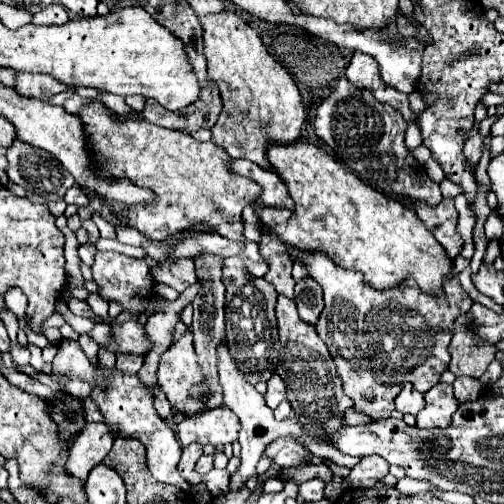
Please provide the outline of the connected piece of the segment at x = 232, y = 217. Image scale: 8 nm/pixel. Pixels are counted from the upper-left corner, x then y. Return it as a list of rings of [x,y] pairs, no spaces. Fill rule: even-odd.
[[[102,102],[84,106],[78,116],[82,116],[82,122],[88,128],[94,164],[102,176],[128,176],[130,180],[138,182],[138,186],[148,186],[156,192],[156,200],[152,204],[138,204],[130,210],[118,202],[104,204],[94,192],[88,192],[92,202],[78,210],[82,220],[90,218],[92,212],[100,212],[108,222],[116,224],[118,220],[110,218],[110,212],[114,210],[126,216],[128,222],[132,222],[142,234],[158,240],[196,224],[208,224],[214,232],[228,240],[244,240],[242,208],[260,202],[262,190],[258,184],[254,184],[254,180],[246,180],[228,172],[230,156],[226,156],[226,152],[212,140],[196,142],[178,130],[166,130],[146,120],[132,122],[122,116],[120,120],[112,120]]]

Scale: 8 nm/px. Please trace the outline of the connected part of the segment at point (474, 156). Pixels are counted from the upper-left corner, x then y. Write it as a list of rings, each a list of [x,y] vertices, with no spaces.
[[[472,136],[470,140],[466,140],[464,144],[464,156],[466,156],[466,162],[470,164],[474,176],[476,176],[476,168],[478,168],[478,160],[482,156],[482,136]]]

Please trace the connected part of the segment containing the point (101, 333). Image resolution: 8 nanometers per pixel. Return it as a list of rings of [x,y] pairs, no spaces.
[[[104,322],[96,324],[96,326],[94,326],[94,330],[90,332],[90,336],[92,336],[100,346],[106,346],[106,344],[110,344],[110,342],[114,340],[114,334],[112,334],[110,324],[104,324]]]

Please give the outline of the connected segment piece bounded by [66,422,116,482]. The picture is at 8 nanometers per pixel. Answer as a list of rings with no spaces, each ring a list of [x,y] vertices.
[[[88,422],[84,426],[84,430],[76,436],[76,440],[70,448],[66,470],[72,476],[78,476],[82,482],[86,482],[90,468],[100,464],[104,460],[104,456],[110,452],[114,438],[116,438],[114,432],[110,428],[106,428],[106,424]]]

